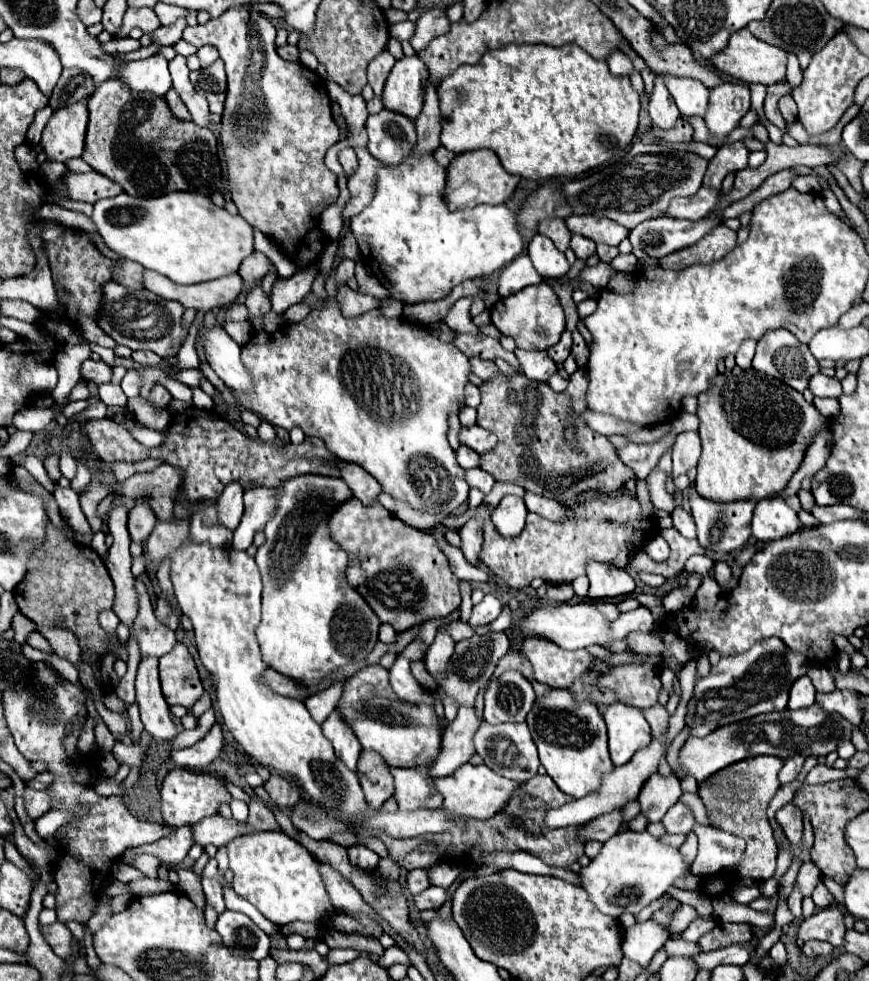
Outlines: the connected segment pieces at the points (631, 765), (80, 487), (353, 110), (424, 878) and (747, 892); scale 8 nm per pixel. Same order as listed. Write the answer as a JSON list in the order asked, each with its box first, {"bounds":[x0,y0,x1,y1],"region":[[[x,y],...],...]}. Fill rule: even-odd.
[{"bounds":[544,735,666,829],"region":[[[664,735],[660,739],[652,739],[652,743],[646,747],[646,749],[640,749],[638,753],[634,753],[634,757],[626,763],[626,765],[620,765],[616,767],[612,773],[608,773],[604,779],[602,779],[602,785],[596,793],[590,793],[582,799],[576,799],[572,803],[566,803],[558,809],[552,809],[546,819],[544,819],[544,825],[548,825],[550,829],[558,829],[558,827],[566,827],[566,825],[584,825],[604,813],[610,813],[612,809],[620,809],[624,807],[628,801],[634,801],[644,785],[644,781],[658,771],[658,763],[660,759],[666,755],[666,745],[664,745]]]},{"bounds":[70,465,90,493],"region":[[[78,465],[78,473],[76,473],[76,477],[72,479],[70,487],[72,487],[76,493],[82,493],[82,491],[86,491],[88,485],[90,485],[90,471],[88,471],[84,465]]]},{"bounds":[328,83,368,147],"region":[[[328,83],[328,95],[336,99],[342,109],[342,115],[350,131],[350,139],[348,139],[350,147],[366,147],[368,111],[366,111],[366,101],[362,99],[362,95],[350,95],[334,83]]]},{"bounds":[407,869,430,895],"region":[[[412,869],[408,873],[407,887],[412,895],[418,895],[422,893],[424,889],[430,887],[430,881],[428,881],[428,875],[424,869]]]},{"bounds":[732,886,761,905],"region":[[[741,886],[737,890],[734,890],[734,892],[732,892],[732,897],[735,901],[746,905],[748,905],[750,901],[753,901],[754,899],[760,896],[761,893],[756,886],[751,886],[751,887]]]}]

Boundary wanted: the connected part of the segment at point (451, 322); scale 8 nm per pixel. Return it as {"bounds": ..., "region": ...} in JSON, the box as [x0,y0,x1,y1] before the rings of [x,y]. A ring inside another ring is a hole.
{"bounds":[444,299,480,335],"region":[[[460,299],[456,301],[456,305],[450,309],[450,313],[446,315],[444,323],[454,329],[456,333],[470,333],[470,335],[480,335],[480,329],[470,321],[470,299]]]}

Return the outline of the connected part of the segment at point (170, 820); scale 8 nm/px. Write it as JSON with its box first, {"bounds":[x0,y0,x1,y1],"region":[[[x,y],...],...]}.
{"bounds":[160,767,232,827],"region":[[[172,767],[168,771],[168,775],[164,777],[160,795],[162,795],[162,817],[168,825],[174,825],[174,827],[192,825],[204,817],[216,815],[218,807],[222,803],[232,801],[230,793],[222,785],[222,777],[218,777],[214,773],[194,773],[184,767]]]}

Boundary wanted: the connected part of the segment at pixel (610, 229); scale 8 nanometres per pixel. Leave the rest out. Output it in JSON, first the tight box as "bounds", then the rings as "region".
{"bounds":[566,215,628,245],"region":[[[570,215],[566,217],[566,227],[570,229],[570,233],[576,233],[592,239],[594,243],[606,243],[606,245],[618,245],[624,237],[628,237],[628,229],[622,229],[618,223],[604,217]]]}

